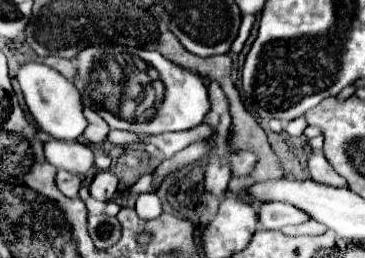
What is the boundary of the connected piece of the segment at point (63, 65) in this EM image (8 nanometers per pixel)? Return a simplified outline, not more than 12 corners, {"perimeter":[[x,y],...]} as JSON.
{"perimeter":[[46,58],[44,64],[66,78],[76,76],[76,64],[62,58]]}

